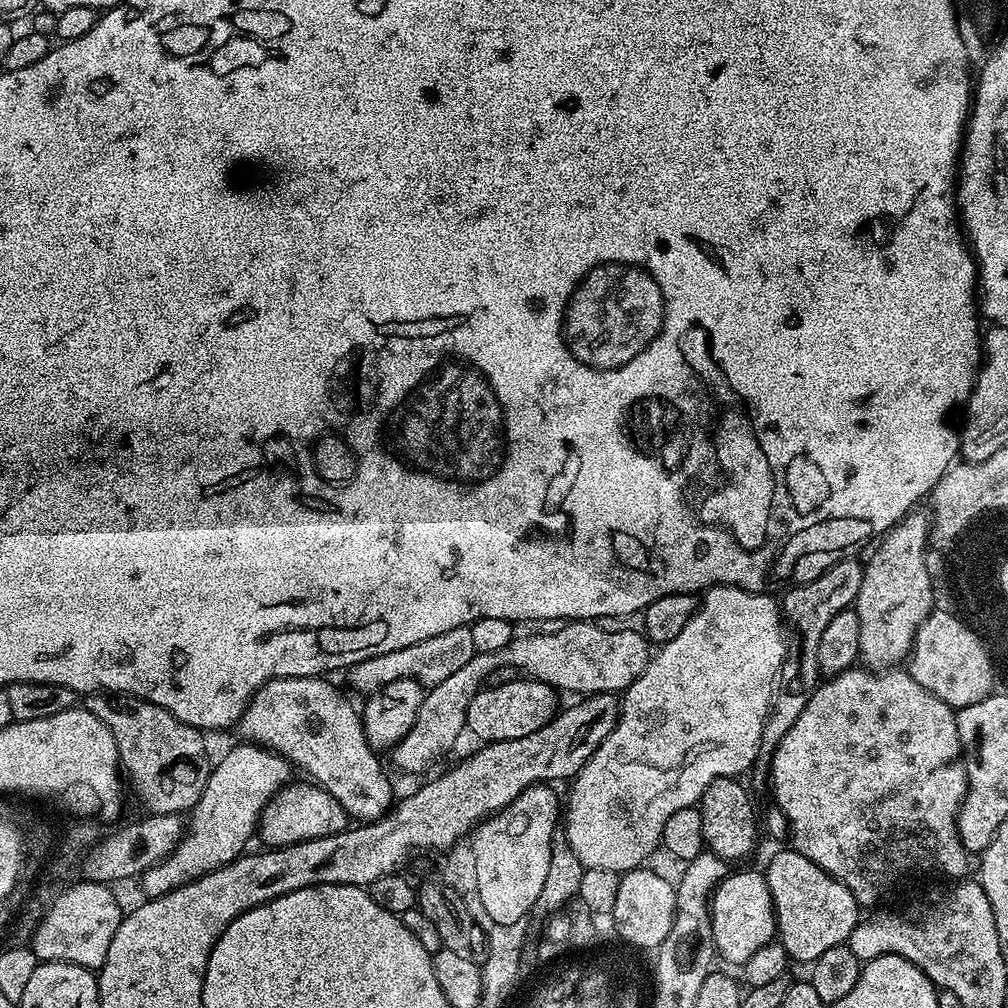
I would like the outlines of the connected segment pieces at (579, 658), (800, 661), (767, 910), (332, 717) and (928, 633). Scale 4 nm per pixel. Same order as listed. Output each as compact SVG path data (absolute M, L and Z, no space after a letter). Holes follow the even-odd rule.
M568 622L557 628L560 628L557 632L540 632L537 636L517 635L512 643L502 646L502 650L494 650L494 654L478 652L470 662L466 662L466 666L450 674L450 678L427 689L413 728L390 752L393 762L404 772L424 772L439 756L446 755L455 746L456 739L465 735L468 707L474 694L498 667L516 667L525 677L540 680L561 693L620 694L640 677L648 665L650 644L643 632L611 632L600 629L594 622Z
M856 558L840 560L827 568L818 578L805 584L789 587L782 596L782 616L790 629L787 637L788 652L784 655L784 667L778 677L778 691L772 701L772 708L762 730L760 753L764 758L771 757L776 743L798 722L798 714L806 710L806 702L810 702L812 693L816 691L822 680L818 666L818 642L834 614L851 609L856 602L856 595L862 586L864 564ZM792 627L792 628L791 628Z
M759 871L735 872L725 876L710 897L712 943L716 945L719 959L742 966L759 947L777 939L776 908L772 904L768 883Z
M283 676L277 680L271 680L263 684L260 689L253 694L251 700L248 701L248 709L244 712L243 716L238 721L238 729L245 741L253 744L261 745L265 748L272 749L273 752L279 752L285 760L291 762L297 769L300 768L304 772L309 772L311 779L315 783L319 784L325 792L329 792L332 795L333 801L337 805L340 804L353 816L353 821L356 822L371 822L373 820L383 820L388 815L390 809L393 807L394 799L392 800L392 784L388 781L386 773L380 769L381 757L377 753L373 752L371 747L367 744L366 736L363 732L363 722L361 720L361 713L358 711L357 705L354 706L346 697L342 696L332 684L327 684L327 679L319 676Z
M930 612L922 626L918 626L918 634L906 661L906 671L914 678L914 682L918 682L922 690L930 690L930 694L942 698L942 702L949 704L953 710L965 708L974 702L982 702L986 697L993 695L992 668L994 669L994 660L985 641L979 635L965 631L950 616L934 616Z

